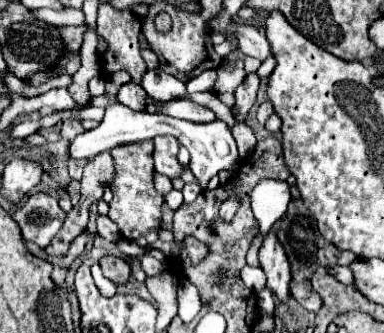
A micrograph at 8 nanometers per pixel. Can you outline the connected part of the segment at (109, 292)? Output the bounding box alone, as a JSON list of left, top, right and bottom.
[91,266,117,297]

